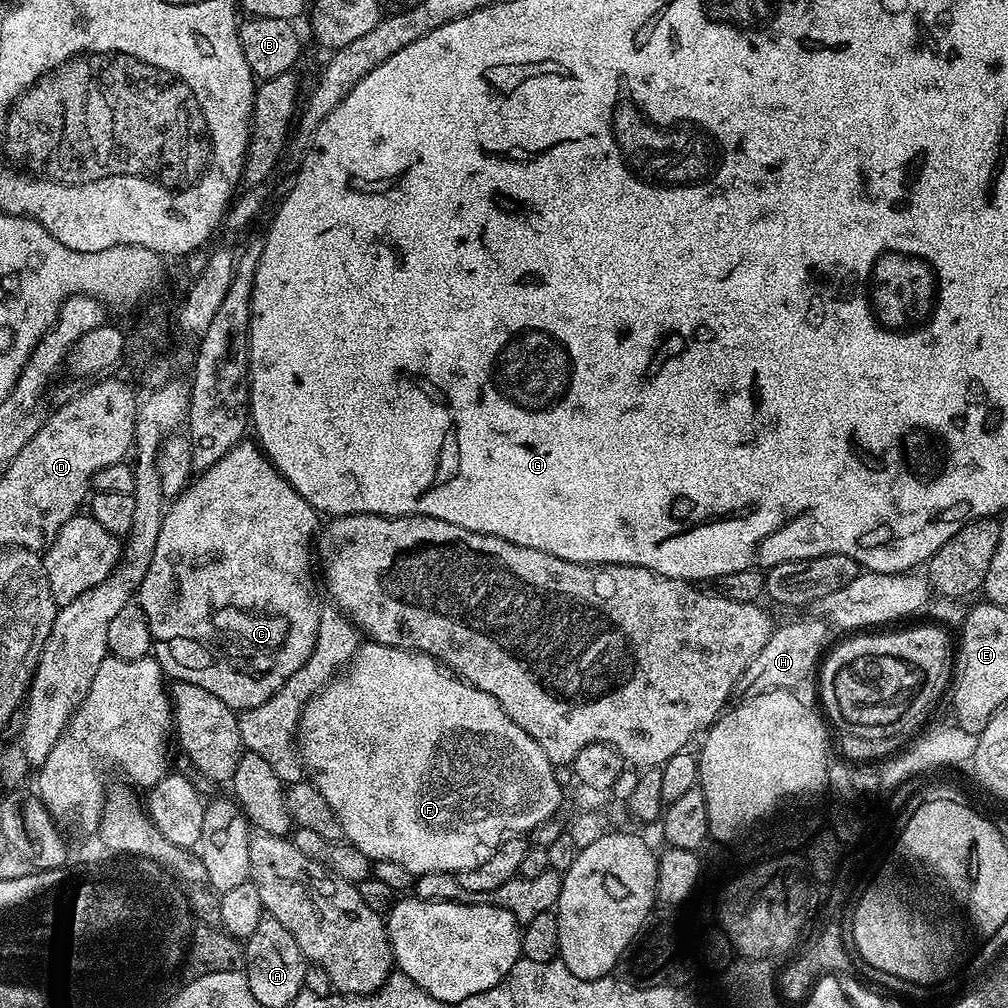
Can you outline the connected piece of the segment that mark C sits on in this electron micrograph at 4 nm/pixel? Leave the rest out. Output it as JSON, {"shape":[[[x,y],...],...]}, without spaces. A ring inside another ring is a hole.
{"shape":[[[248,438],[234,445],[220,461],[201,471],[188,487],[167,505],[158,530],[158,543],[154,546],[154,558],[150,558],[150,570],[146,570],[146,578],[142,578],[138,593],[138,603],[146,614],[146,622],[152,635],[151,655],[156,657],[165,677],[176,682],[190,682],[194,686],[202,686],[202,690],[210,690],[214,698],[222,698],[226,706],[233,710],[243,710],[262,706],[262,702],[273,696],[308,661],[316,645],[318,622],[322,618],[320,600],[316,597],[316,584],[312,581],[314,537],[318,532],[316,519],[316,509],[310,506],[310,502],[306,502],[306,498],[302,498],[302,494],[298,494],[298,490],[294,490],[294,486],[290,486],[290,482],[286,482],[286,478],[282,478],[282,474],[269,462],[260,445]]]}

